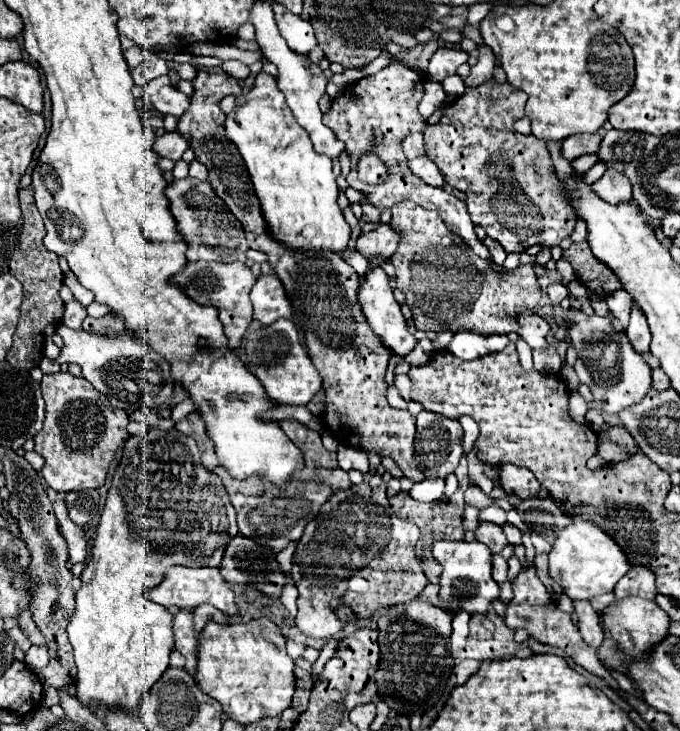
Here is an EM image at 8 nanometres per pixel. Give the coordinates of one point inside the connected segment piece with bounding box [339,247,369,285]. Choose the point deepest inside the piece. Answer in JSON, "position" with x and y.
{"position":[355,259]}

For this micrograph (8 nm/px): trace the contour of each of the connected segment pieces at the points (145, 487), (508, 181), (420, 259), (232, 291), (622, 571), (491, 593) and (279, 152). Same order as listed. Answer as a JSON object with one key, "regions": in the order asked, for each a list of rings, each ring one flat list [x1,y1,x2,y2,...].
{"regions":[[[152,429,142,435,130,435,98,523,92,561,82,571,82,587,76,591,76,609,68,623,68,639,74,647,77,667,76,699,84,707,96,705,98,715,104,715,106,709,124,709,126,713,140,709,140,697,162,677,168,667,168,655,174,649,174,615,150,601,146,589,162,583,166,569,174,565,218,567,228,541,236,533,236,511,228,493,220,477,202,467,192,437,176,429]],[[496,81,484,83,474,89,466,89,462,97,450,103,436,125,428,125,424,131,426,155,432,159,446,177,446,183,464,191,468,195,466,205,474,225,482,225,488,237,500,241,500,245,510,251,524,251,530,245,554,247,564,237,574,231,574,209,562,193,562,183,554,173,550,151,544,141,534,135,522,135,514,129,514,121,524,117,526,95,508,83,500,85]],[[402,201,392,207,392,221,390,225,402,233,400,245,396,253,392,255,392,263,396,267,396,287,404,291,406,303,414,311,414,325,416,329,428,331,432,329,432,301,438,301,438,317,444,313,444,317,452,315,452,325,458,331,472,331,480,335,494,335,494,333,510,333,518,331,518,315,516,311,536,311,540,305,540,299,544,295,538,277,534,275,534,265,518,265,514,271,508,271,504,267,492,269,490,259,482,259,462,241,462,237,454,235,442,219,428,209,422,209,410,201]],[[190,261,188,267,178,273,176,281,188,291,194,301,202,305,214,305,220,309,220,321,224,325,224,333,228,337,230,349,238,349,242,345,242,337,252,323,252,303,250,289,256,281,250,267,244,263,220,263,220,261]],[[586,519,574,521,572,525,564,527,558,533,548,557,550,557,550,577,562,585,564,593,570,599,592,599,596,595,614,591,618,579,624,577,632,567,624,549,594,521]],[[438,541,434,543,434,559,442,565,440,601,448,613,466,611,470,615,486,615,490,603,498,599,500,585,492,579,492,553,480,541]],[[258,73,254,87,246,95,240,95,236,99,234,117,236,125,226,125,226,137,238,147,244,159,266,223,270,225,270,231,278,237,278,241,296,249,344,249,350,241,350,225,346,223,342,209,336,203,338,185,332,173,332,161,314,151,308,133,294,121,294,115,290,113,290,107,286,105,284,93,278,89,276,79,268,73]]]}

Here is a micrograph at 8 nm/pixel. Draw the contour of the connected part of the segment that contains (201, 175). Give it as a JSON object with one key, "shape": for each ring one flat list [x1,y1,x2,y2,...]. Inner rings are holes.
{"shape":[[194,159,194,161,190,163,190,177,198,179,198,181,206,181,206,179,208,179,208,169,206,169,206,165,202,165,198,159]]}

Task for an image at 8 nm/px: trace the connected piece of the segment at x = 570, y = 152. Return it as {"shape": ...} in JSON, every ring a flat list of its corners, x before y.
{"shape":[[582,133,582,135,570,135,568,139,562,141,562,147,560,147,560,153,564,159,572,161,580,155,590,155,590,153,596,153,598,151,598,145,602,141,602,135,600,133]]}

